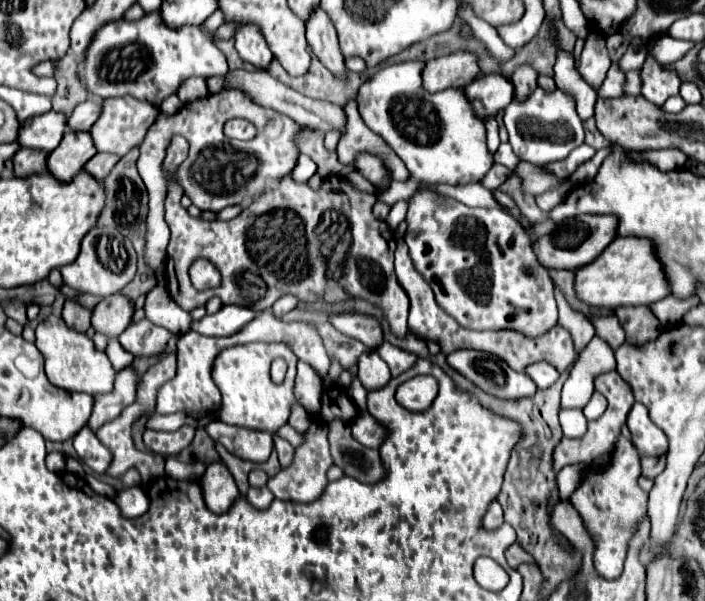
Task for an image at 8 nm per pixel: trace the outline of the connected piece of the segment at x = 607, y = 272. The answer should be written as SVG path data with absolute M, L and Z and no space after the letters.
M635 236L615 238L591 264L577 268L573 286L577 300L585 302L591 308L607 308L607 310L615 310L619 306L653 304L669 296L663 268L655 260L653 244L647 242L645 238Z

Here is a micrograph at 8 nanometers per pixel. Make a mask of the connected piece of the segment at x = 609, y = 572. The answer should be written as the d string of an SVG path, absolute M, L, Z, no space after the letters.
M619 436L613 450L609 452L607 466L589 466L583 472L579 488L571 494L571 504L579 512L585 530L593 540L593 566L603 578L617 578L623 572L623 562L629 550L631 538L637 534L639 524L647 510L647 492L639 488L637 480L641 476L639 456L633 444Z

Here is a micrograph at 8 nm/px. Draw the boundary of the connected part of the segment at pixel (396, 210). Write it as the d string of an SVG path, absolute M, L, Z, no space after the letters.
M401 200L401 202L397 202L397 204L391 208L391 212L389 212L389 216L385 218L385 222L389 224L391 230L395 230L395 228L405 220L405 214L407 214L407 202Z

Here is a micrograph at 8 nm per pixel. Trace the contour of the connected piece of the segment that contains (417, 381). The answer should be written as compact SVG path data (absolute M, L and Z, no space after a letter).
M422 375L407 380L397 388L397 402L410 411L423 411L429 408L438 392L436 379Z

